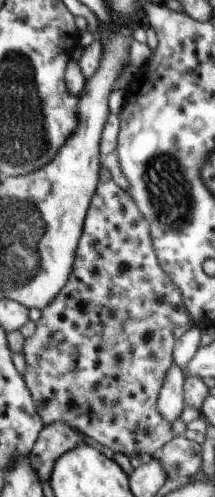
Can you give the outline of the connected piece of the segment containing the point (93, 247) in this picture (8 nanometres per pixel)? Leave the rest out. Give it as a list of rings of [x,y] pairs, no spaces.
[[[102,167],[99,173],[97,190],[91,199],[89,210],[85,217],[83,232],[77,245],[72,273],[69,275],[66,285],[53,299],[53,302],[50,302],[50,305],[42,310],[42,316],[36,322],[34,334],[25,338],[23,350],[21,351],[24,359],[26,359],[26,371],[23,378],[28,391],[31,393],[34,405],[37,407],[38,415],[43,421],[43,425],[62,422],[78,433],[92,438],[92,440],[95,440],[102,446],[109,448],[115,454],[124,454],[128,457],[134,454],[148,454],[155,457],[161,451],[162,446],[165,446],[175,438],[171,423],[167,422],[158,411],[157,401],[166,372],[173,364],[175,343],[192,326],[194,325],[187,309],[184,307],[181,291],[160,267],[152,243],[149,223],[140,213],[136,202],[125,190],[122,190],[115,184],[110,172]]]

